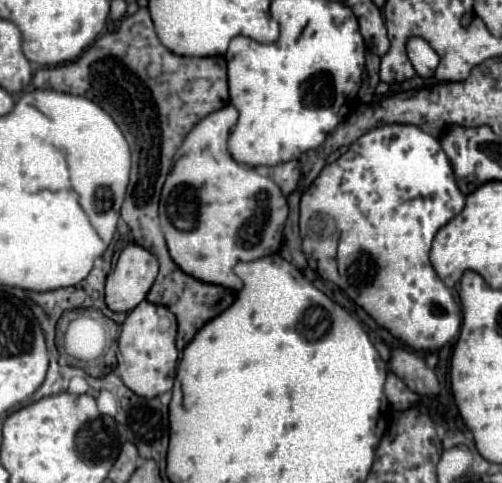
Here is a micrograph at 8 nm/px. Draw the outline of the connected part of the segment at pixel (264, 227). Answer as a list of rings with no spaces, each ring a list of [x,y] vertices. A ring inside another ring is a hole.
[[[232,105],[222,107],[220,111],[210,113],[204,117],[184,139],[182,147],[176,153],[174,169],[170,171],[162,197],[160,197],[160,227],[168,241],[170,255],[174,263],[194,279],[204,283],[214,283],[230,289],[242,289],[242,281],[234,275],[234,265],[238,261],[254,261],[264,257],[266,253],[272,255],[280,249],[282,243],[282,229],[288,217],[288,203],[282,195],[280,187],[266,174],[258,173],[258,168],[268,171],[265,166],[250,167],[236,163],[228,149],[226,141],[230,129],[238,119],[238,111]]]

